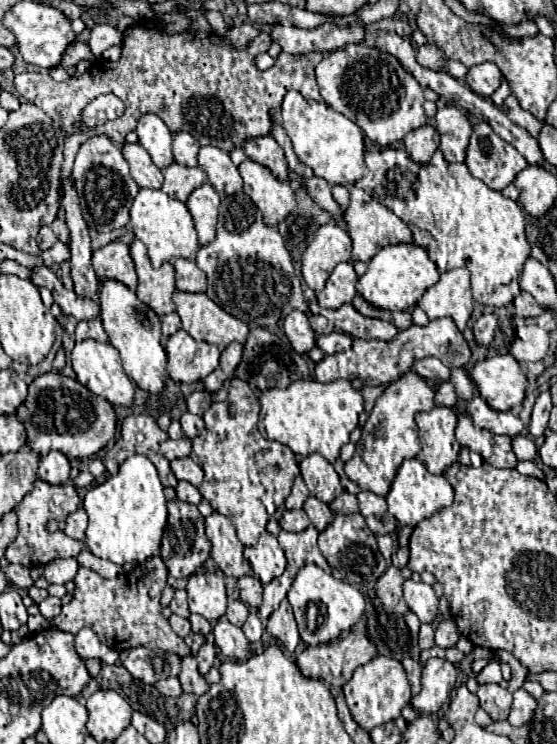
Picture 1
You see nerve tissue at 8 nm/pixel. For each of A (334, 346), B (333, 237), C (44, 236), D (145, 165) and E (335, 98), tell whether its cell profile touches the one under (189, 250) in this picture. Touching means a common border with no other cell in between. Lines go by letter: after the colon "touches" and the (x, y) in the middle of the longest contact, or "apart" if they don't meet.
A: apart
B: apart
C: apart
D: touches (151, 188)
E: apart

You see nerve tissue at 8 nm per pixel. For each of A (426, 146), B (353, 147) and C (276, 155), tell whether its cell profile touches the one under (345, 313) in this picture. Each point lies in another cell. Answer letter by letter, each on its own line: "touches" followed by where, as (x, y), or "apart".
A: apart
B: apart
C: apart

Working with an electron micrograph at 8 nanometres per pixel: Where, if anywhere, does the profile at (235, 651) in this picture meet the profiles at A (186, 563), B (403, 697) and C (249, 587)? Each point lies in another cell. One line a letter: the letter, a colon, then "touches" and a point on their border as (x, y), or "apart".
A: apart
B: apart
C: apart

